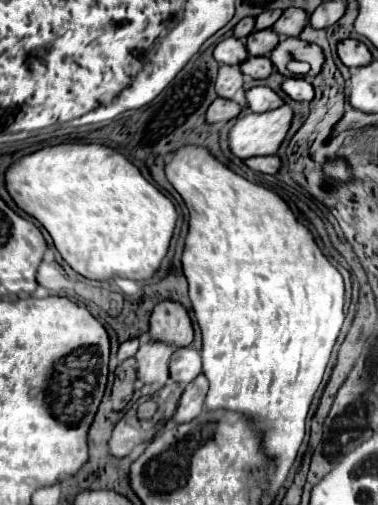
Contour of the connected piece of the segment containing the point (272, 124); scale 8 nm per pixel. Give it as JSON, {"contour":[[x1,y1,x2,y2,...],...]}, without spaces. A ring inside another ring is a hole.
{"contour":[[287,105,265,113,247,113,233,125,229,147,241,159,253,155,275,155,291,127,291,119,293,111]]}

